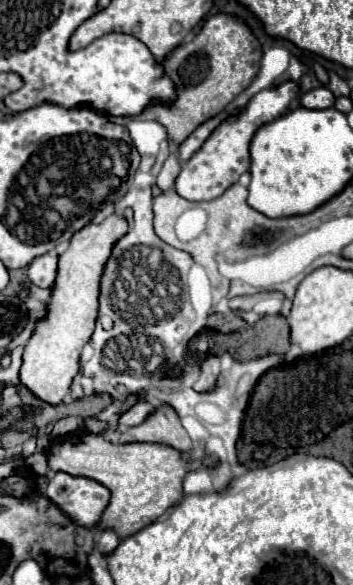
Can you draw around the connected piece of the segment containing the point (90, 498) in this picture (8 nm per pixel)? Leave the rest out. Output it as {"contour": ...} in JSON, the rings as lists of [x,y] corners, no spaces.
{"contour":[[[57,473],[45,487],[45,497],[61,505],[79,525],[93,527],[109,503],[109,491],[93,479],[73,479]]]}

